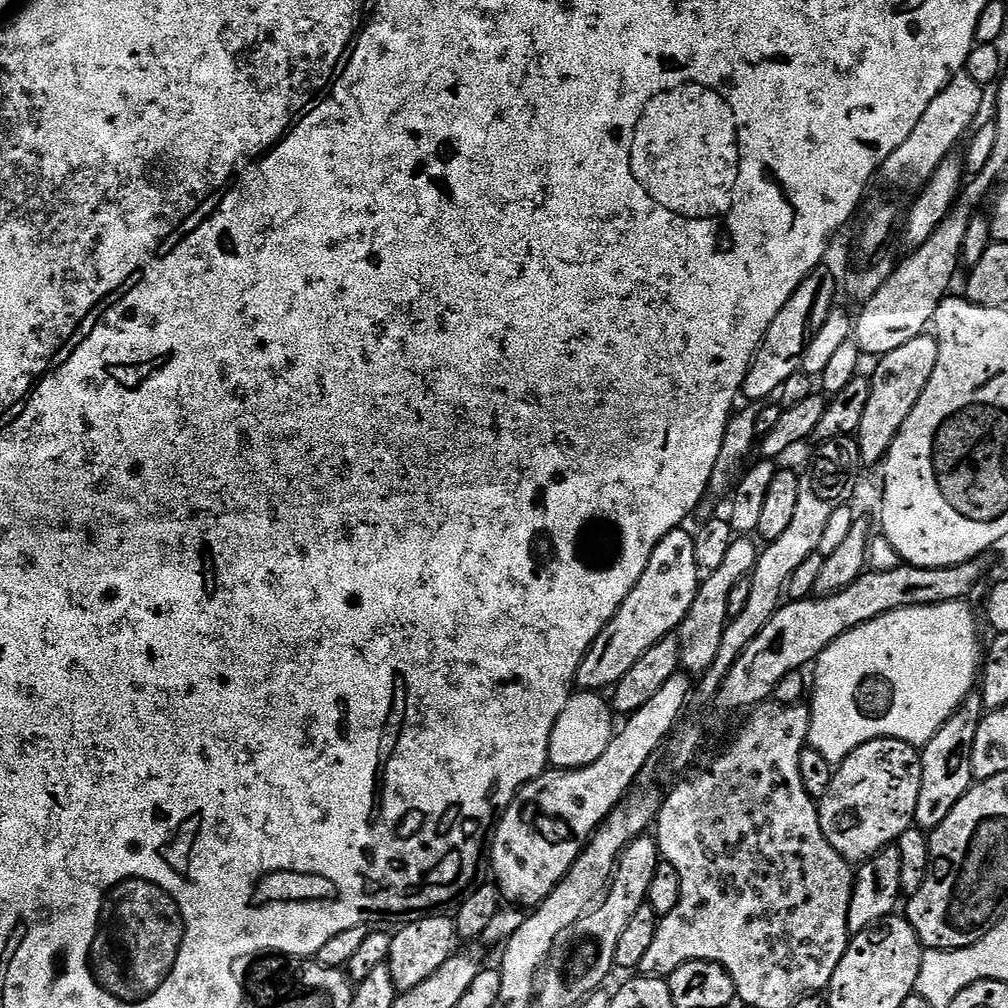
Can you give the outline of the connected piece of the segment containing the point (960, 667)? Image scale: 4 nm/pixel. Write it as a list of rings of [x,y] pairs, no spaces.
[[[951,600],[945,604],[923,604],[913,608],[899,608],[873,620],[867,620],[854,630],[842,634],[834,642],[830,642],[830,646],[826,646],[826,650],[814,661],[815,668],[816,681],[813,679],[810,684],[812,717],[808,731],[808,744],[814,750],[818,750],[818,754],[822,754],[822,758],[826,758],[826,762],[838,766],[849,754],[858,750],[858,746],[871,740],[894,739],[913,746],[923,746],[930,742],[930,738],[934,738],[934,734],[938,734],[940,727],[960,709],[960,705],[964,703],[967,696],[973,695],[974,689],[977,687],[978,677],[982,672],[982,644],[980,648],[980,632],[976,629],[976,616],[972,613],[971,606],[964,600]]]

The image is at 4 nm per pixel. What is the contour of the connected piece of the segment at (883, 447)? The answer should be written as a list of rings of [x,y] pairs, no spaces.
[[[932,334],[910,338],[910,342],[898,346],[898,350],[890,350],[879,357],[875,364],[876,369],[870,372],[870,399],[862,414],[862,426],[854,437],[858,442],[860,463],[864,466],[879,465],[883,461],[906,418],[910,418],[910,410],[918,406],[922,390],[926,390],[926,382],[930,382],[930,374],[934,374],[934,366],[938,366],[938,342]]]

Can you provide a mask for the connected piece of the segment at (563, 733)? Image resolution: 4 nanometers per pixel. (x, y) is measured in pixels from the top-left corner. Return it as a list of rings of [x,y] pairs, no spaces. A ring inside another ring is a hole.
[[[581,689],[575,691],[567,700],[566,706],[558,716],[558,722],[554,724],[548,743],[548,761],[551,767],[585,768],[605,754],[616,733],[616,718],[611,703],[601,696],[603,695],[597,691]]]

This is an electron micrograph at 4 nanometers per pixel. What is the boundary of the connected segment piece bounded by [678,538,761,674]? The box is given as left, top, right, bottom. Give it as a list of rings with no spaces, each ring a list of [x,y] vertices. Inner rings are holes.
[[[752,538],[733,539],[726,559],[716,573],[710,578],[700,581],[700,589],[694,598],[694,606],[690,606],[688,616],[681,622],[678,635],[680,637],[680,662],[683,671],[688,674],[703,674],[714,662],[718,654],[718,646],[722,646],[724,628],[730,622],[728,607],[730,606],[730,593],[742,578],[751,576],[756,568],[756,560],[761,554],[761,549],[756,548],[757,541]]]

